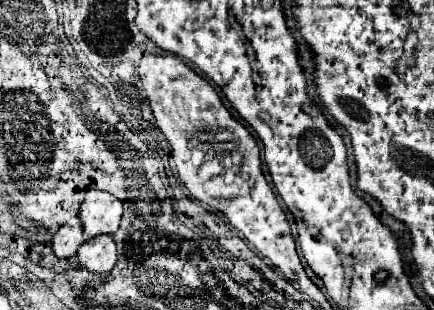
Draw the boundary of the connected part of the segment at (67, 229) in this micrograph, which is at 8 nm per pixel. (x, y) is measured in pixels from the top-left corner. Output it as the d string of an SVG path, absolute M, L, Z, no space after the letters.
M62 225L54 235L52 235L52 251L60 259L70 259L76 257L78 247L86 241L82 225Z

